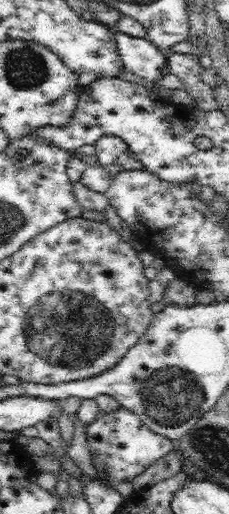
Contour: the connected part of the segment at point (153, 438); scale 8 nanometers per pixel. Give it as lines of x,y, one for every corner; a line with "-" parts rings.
122,406
112,412
100,411
96,419
88,425
86,436
93,464
97,468
105,468
107,476
113,478
115,483
131,482
176,446
172,439
156,434
138,415

